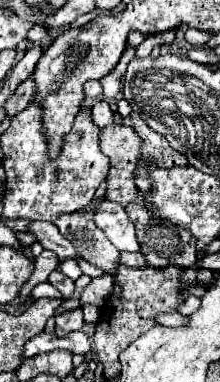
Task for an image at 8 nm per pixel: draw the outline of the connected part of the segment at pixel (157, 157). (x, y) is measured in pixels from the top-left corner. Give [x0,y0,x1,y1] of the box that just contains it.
[122,113,188,167]

